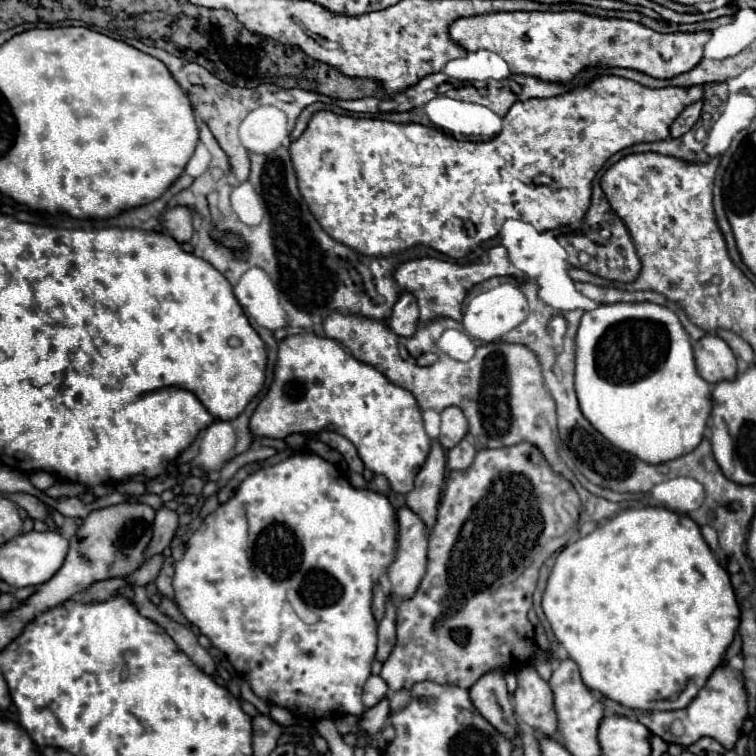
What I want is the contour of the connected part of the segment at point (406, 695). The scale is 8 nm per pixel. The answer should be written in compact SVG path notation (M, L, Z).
M399 689L391 693L389 699L391 699L391 711L397 711L397 709L403 709L411 701L411 693L407 689Z

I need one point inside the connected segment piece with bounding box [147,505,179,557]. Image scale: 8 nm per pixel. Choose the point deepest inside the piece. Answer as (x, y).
(166, 523)

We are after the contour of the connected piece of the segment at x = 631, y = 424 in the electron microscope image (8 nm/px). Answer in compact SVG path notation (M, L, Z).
M641 301L641 303L613 303L613 305L599 305L593 311L585 311L579 323L579 331L577 331L577 367L575 367L575 389L577 389L577 397L579 397L579 405L581 411L585 415L585 419L607 439L611 441L615 447L639 457L641 461L647 463L665 463L671 459L677 459L685 453L691 453L703 439L703 431L711 413L711 383L707 383L705 379L701 379L701 375L697 373L695 367L695 357L693 357L693 349L691 349L691 339L687 335L687 331L683 329L679 317L667 309L661 307L657 303L649 303L649 301Z

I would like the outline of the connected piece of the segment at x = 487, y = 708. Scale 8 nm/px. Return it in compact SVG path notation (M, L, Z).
M489 671L471 689L471 701L477 711L505 737L513 739L519 733L519 725L513 713L513 705L505 687L505 671Z

